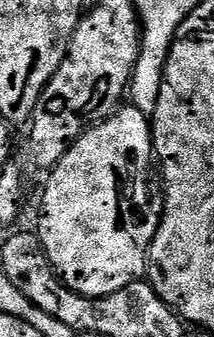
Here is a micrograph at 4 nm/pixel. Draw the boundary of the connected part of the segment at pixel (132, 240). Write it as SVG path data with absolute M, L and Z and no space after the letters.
M125 105L120 110L112 112L108 117L102 118L96 125L90 126L82 131L80 137L73 142L68 153L63 156L52 171L48 172L45 183L45 192L41 195L41 220L35 226L37 235L41 238L42 249L53 270L60 276L70 290L87 298L107 298L109 294L119 293L125 286L140 280L145 274L145 262L149 259L149 246L153 243L153 238L157 235L157 226L162 226L163 219L153 208L153 199L149 196L149 166L154 166L155 152L153 150L153 132L150 120L139 109L132 105Z

